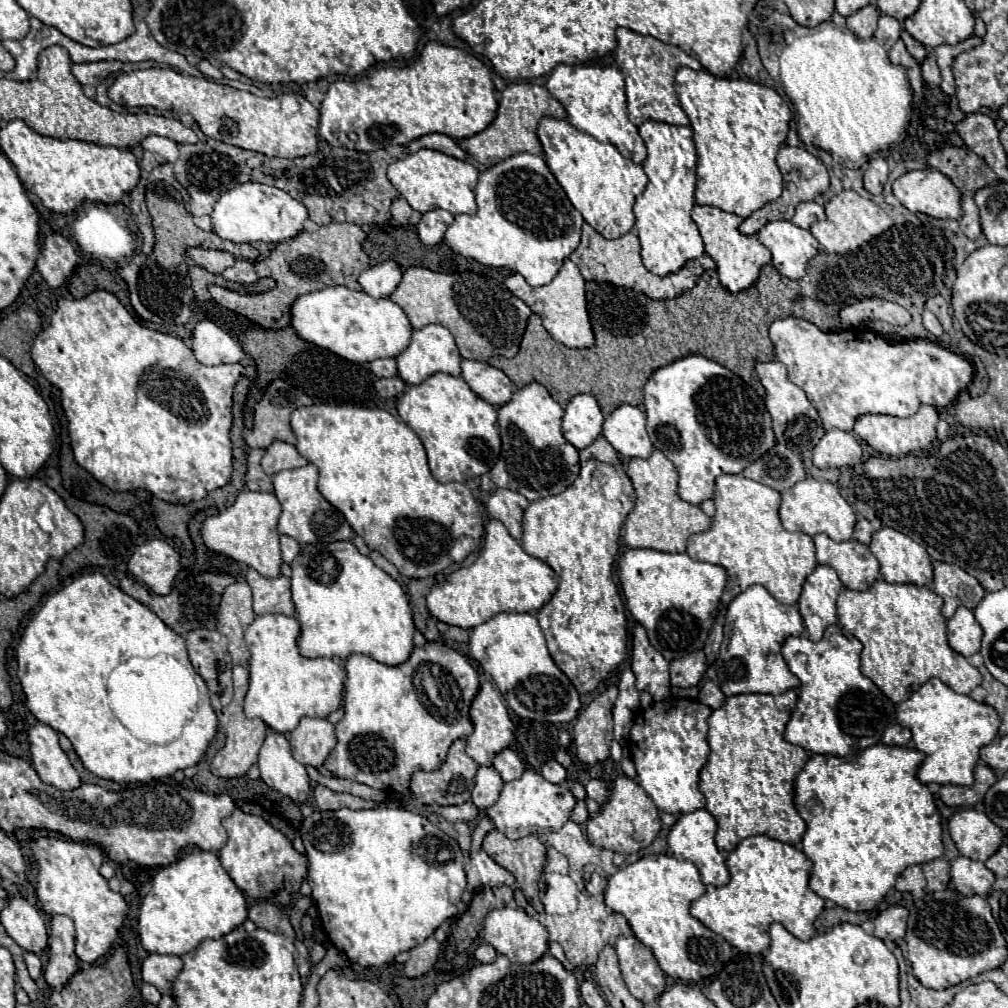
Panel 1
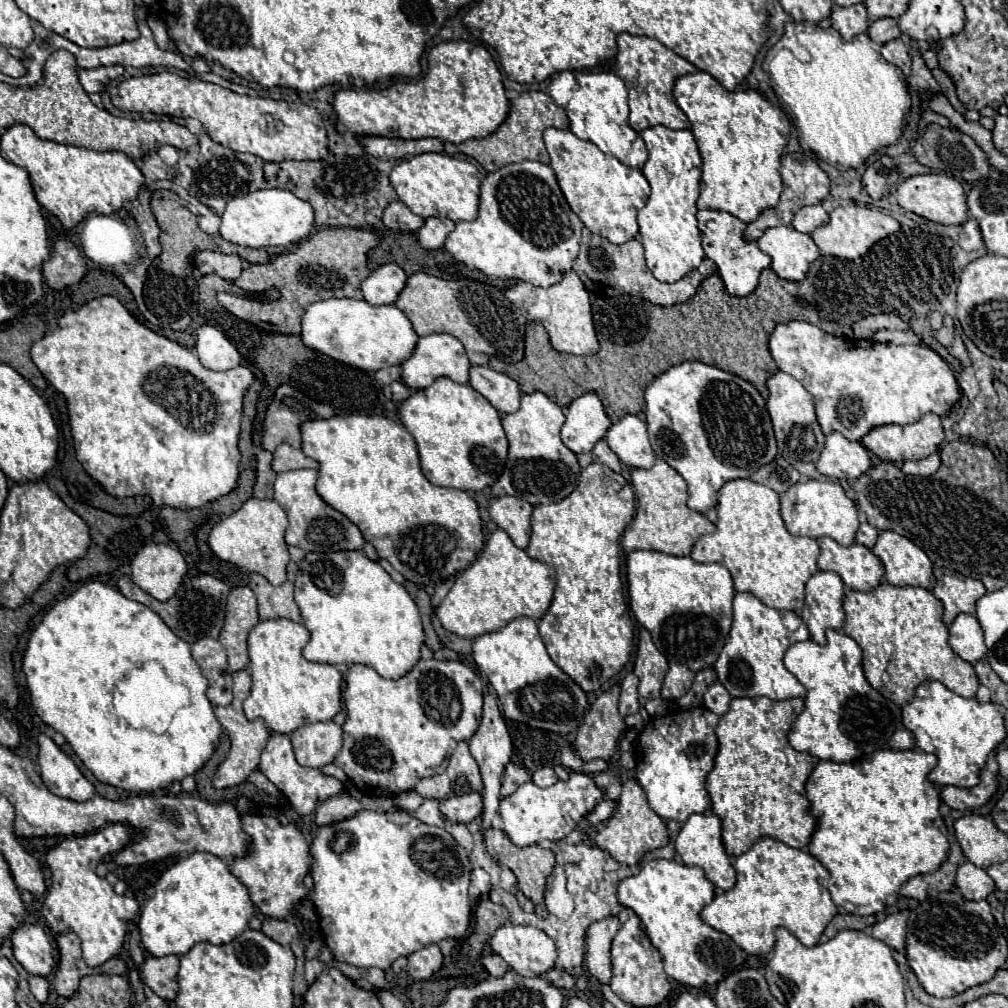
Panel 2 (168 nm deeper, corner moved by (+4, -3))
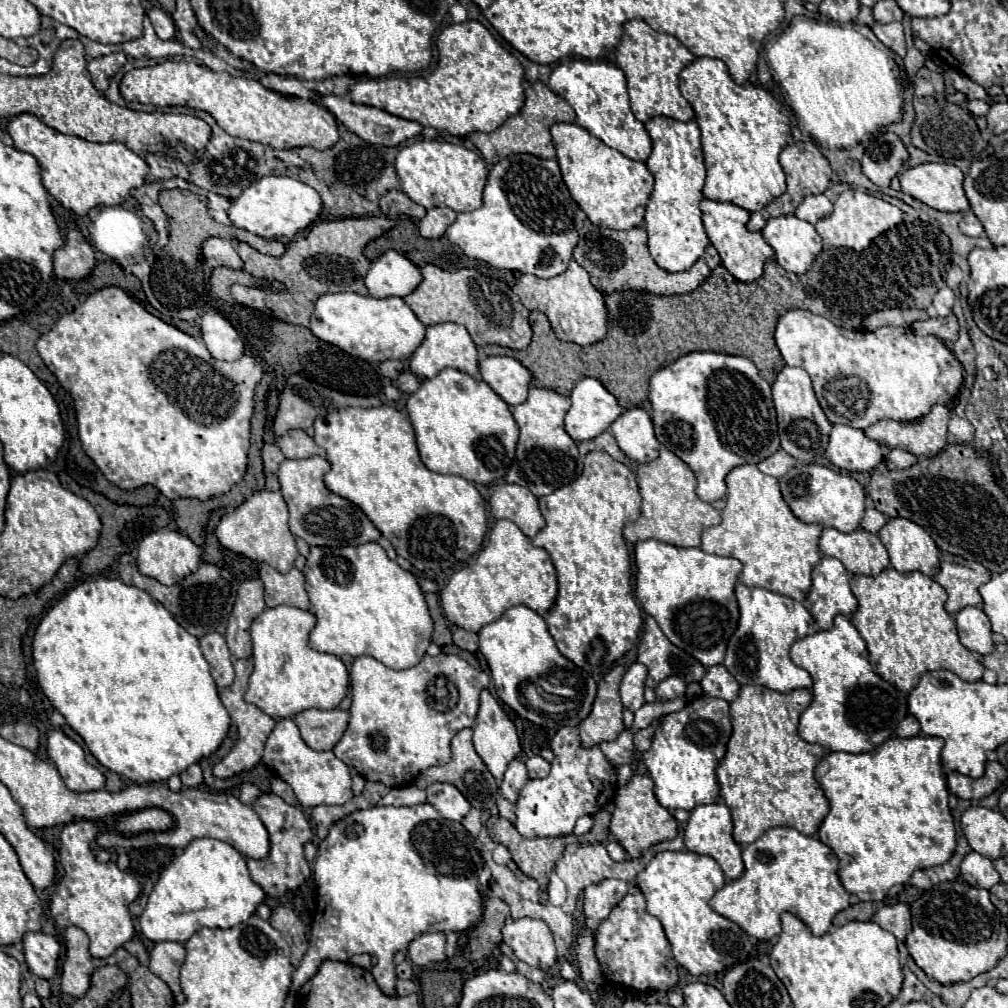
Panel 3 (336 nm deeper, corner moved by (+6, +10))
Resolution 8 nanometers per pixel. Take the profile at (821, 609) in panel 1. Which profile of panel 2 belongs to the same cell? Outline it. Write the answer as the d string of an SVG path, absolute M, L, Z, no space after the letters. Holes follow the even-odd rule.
M818 571L806 583L806 603L802 619L808 625L812 641L826 643L826 629L842 629L844 625L844 583L834 571Z

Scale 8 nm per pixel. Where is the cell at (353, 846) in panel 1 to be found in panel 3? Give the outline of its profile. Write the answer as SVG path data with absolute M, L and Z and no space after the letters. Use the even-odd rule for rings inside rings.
M432 804L420 806L372 806L356 810L330 826L328 836L318 844L314 861L317 908L311 924L310 948L292 978L296 992L324 960L346 962L354 954L370 954L378 960L378 984L384 994L396 992L392 956L426 932L468 930L482 918L482 898L478 892L478 870L482 856L472 836L460 822L444 820Z

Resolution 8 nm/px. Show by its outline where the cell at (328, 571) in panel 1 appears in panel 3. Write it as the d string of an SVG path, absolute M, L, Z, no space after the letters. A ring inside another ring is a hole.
M366 542L360 546L312 546L304 568L304 588L310 596L312 612L316 616L316 626L310 632L310 646L318 652L328 652L334 656L348 654L372 656L392 670L404 670L416 666L426 654L432 638L432 618L424 600L424 594L412 576L412 572L400 568L376 542Z

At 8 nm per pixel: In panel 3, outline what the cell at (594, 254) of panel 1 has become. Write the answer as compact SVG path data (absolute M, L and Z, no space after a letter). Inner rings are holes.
M590 220L584 222L584 228L580 232L580 240L574 248L574 260L586 268L586 272L592 278L592 284L602 294L612 294L614 290L646 290L658 296L686 294L696 290L712 272L704 258L698 258L696 264L684 272L666 272L658 268L652 256L648 254L646 230L642 226L630 230L610 230L598 228Z

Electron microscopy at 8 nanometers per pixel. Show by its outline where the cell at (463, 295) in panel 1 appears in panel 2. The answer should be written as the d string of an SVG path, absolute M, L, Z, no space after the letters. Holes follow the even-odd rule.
M414 273L408 277L408 283L394 305L412 321L414 331L420 337L432 333L454 335L464 345L472 365L486 365L490 357L506 363L518 363L524 357L526 313L512 305L500 289L488 283L472 279L444 281L428 273Z

